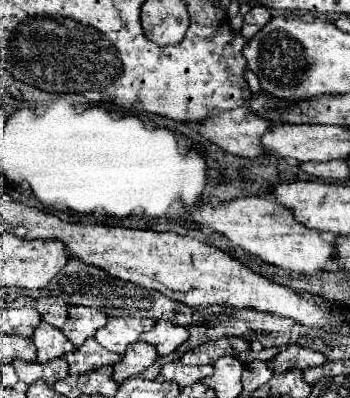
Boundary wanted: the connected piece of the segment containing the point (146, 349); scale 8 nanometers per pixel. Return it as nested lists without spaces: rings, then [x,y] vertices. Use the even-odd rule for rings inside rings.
[[[138,340],[138,342],[130,344],[124,358],[118,364],[114,364],[112,378],[116,382],[124,382],[128,378],[134,378],[140,372],[144,372],[150,364],[154,364],[156,358],[158,358],[158,352],[154,350],[154,346]]]

